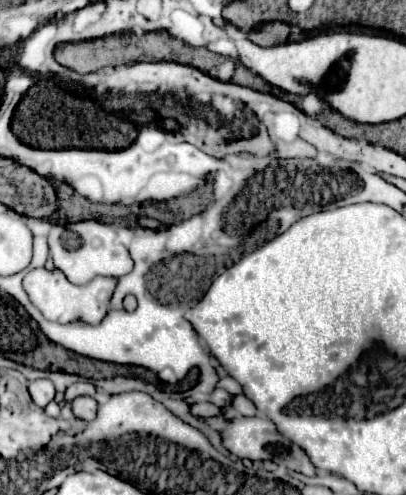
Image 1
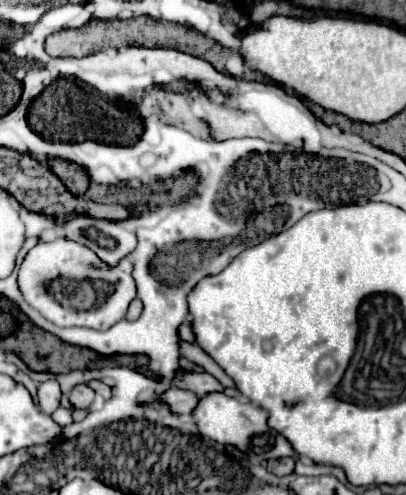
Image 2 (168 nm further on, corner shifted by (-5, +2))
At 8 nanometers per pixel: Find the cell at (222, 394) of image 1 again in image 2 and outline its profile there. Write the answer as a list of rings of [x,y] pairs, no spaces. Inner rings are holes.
[[[178,370],[174,380],[172,380],[172,386],[178,386],[178,388],[184,388],[184,390],[192,390],[194,394],[208,394],[208,392],[222,392],[224,386],[208,372],[186,372],[186,370]]]

